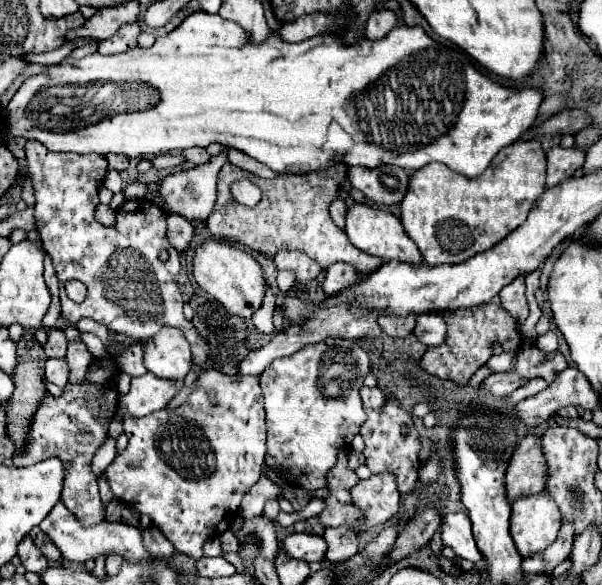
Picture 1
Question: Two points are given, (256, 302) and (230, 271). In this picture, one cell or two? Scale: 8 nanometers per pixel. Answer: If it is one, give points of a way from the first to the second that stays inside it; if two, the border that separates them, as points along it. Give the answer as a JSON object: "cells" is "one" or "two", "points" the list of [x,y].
{"cells":"one","points":[[244,283]]}

